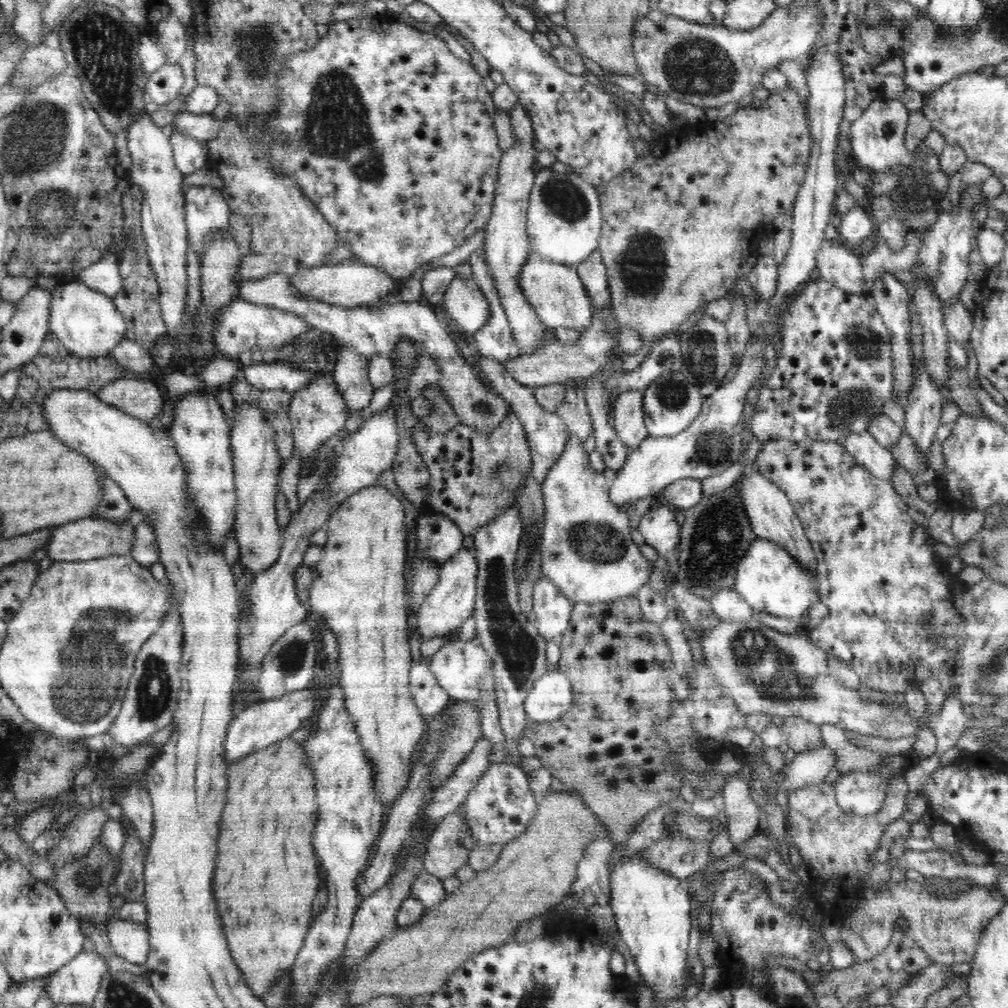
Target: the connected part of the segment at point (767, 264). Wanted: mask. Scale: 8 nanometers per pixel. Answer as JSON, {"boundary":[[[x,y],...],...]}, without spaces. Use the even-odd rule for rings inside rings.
{"boundary":[[[762,255],[748,275],[753,292],[762,300],[771,299],[777,291],[779,263],[772,255]]]}

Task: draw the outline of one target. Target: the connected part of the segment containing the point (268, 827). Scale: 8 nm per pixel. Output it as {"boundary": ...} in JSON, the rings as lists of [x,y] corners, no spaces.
{"boundary":[[[286,738],[230,764],[227,781],[212,880],[213,894],[234,962],[252,992],[264,996],[273,986],[273,980],[293,966],[313,922],[314,896],[323,886],[320,862],[312,845],[318,820],[314,769],[306,761],[302,745]]]}

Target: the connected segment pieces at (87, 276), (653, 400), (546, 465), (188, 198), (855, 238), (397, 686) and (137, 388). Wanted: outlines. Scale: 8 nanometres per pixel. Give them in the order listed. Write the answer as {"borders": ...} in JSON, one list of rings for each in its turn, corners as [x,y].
{"borders":[[[[104,254],[100,260],[82,269],[76,279],[110,298],[119,294],[123,283],[118,258],[111,254]]],[[[681,371],[664,372],[644,388],[644,422],[649,436],[676,436],[684,432],[700,414],[702,404],[704,397]]],[[[456,321],[453,322],[453,332],[457,334],[463,334],[465,340],[469,340],[471,348],[475,350],[473,356],[475,356],[475,363],[477,368],[480,369],[481,374],[485,376],[491,382],[491,385],[495,391],[502,395],[511,404],[513,413],[522,421],[522,427],[526,431],[526,439],[530,447],[530,457],[532,457],[532,473],[534,480],[540,485],[544,484],[546,476],[548,476],[548,470],[556,464],[556,460],[560,458],[560,454],[564,452],[566,444],[568,444],[568,431],[562,417],[558,413],[548,412],[534,397],[534,391],[532,388],[520,385],[516,379],[512,378],[512,375],[508,374],[506,367],[502,365],[501,361],[482,357],[478,347],[473,342],[473,335],[466,331],[464,327],[461,327]]],[[[210,186],[186,190],[184,208],[189,244],[201,262],[207,238],[220,229],[228,229],[231,212],[220,190]]],[[[856,206],[837,220],[839,241],[848,248],[859,251],[864,238],[876,231],[874,214],[868,214],[862,207]]],[[[370,484],[358,492],[354,492],[348,496],[345,501],[342,501],[337,507],[336,511],[332,512],[332,516],[329,517],[325,523],[324,529],[328,533],[328,541],[323,546],[323,555],[318,564],[312,568],[313,571],[313,582],[310,587],[310,595],[308,604],[310,604],[310,610],[314,614],[318,614],[320,618],[325,618],[325,623],[329,626],[329,629],[336,635],[338,649],[340,652],[339,658],[339,672],[341,673],[341,687],[343,690],[344,702],[346,703],[345,709],[348,711],[348,716],[351,722],[354,723],[360,744],[364,749],[366,758],[369,760],[371,767],[373,768],[373,778],[376,789],[376,799],[378,802],[383,804],[383,807],[388,811],[398,801],[398,798],[405,792],[410,778],[410,772],[412,772],[412,760],[414,760],[414,752],[416,752],[416,746],[422,738],[422,734],[426,732],[425,717],[420,714],[417,709],[415,702],[412,700],[410,690],[408,689],[408,673],[412,666],[412,654],[410,654],[410,646],[408,644],[408,626],[406,613],[406,592],[404,580],[404,572],[406,572],[406,561],[407,561],[407,536],[406,526],[404,526],[405,510],[404,505],[400,503],[400,499],[396,498],[390,491],[381,487],[380,485]]],[[[124,377],[106,384],[95,395],[104,403],[142,421],[162,420],[163,388],[154,382]]]]}

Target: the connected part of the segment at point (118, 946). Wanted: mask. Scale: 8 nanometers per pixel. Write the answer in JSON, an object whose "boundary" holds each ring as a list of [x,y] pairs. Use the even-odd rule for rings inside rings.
{"boundary":[[[122,919],[108,920],[107,933],[117,955],[130,963],[145,964],[150,950],[145,924]]]}

